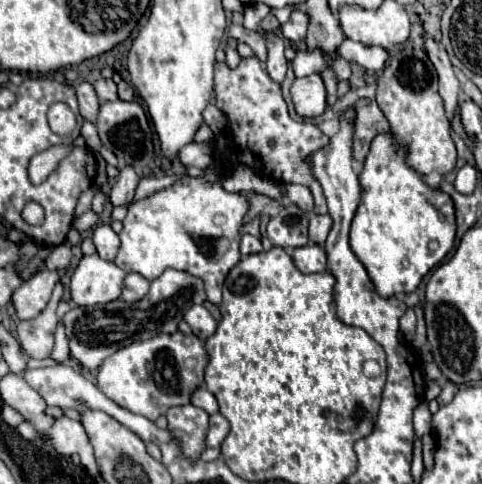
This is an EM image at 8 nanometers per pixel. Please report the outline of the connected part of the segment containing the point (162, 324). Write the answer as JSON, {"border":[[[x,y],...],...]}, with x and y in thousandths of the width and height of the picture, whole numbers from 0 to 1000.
{"border":[[[344,558],[336,570],[311,583],[307,607],[290,624],[257,624],[253,616],[191,636],[149,636],[133,657],[137,694],[145,711],[145,731],[158,740],[170,760],[199,764],[216,740],[237,731],[241,723],[270,715],[286,702],[307,702],[332,690],[357,690],[369,682],[369,669],[382,653],[382,607],[386,607],[386,640],[398,632],[398,620],[427,620],[415,574],[398,574],[394,566],[369,558]]]}

